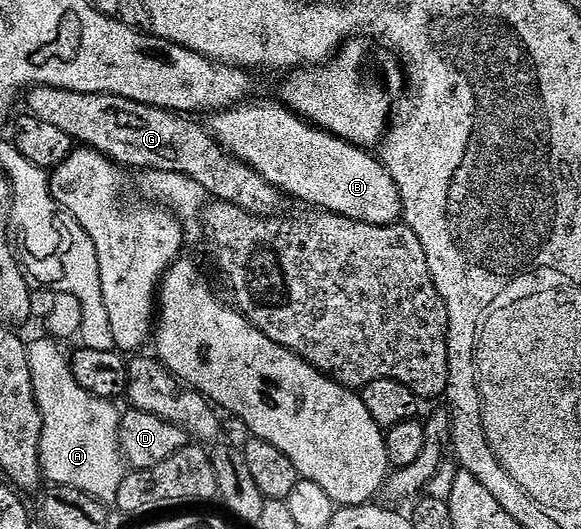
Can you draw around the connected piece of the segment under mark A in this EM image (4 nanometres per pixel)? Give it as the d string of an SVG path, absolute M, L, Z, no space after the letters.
M31 340L28 345L34 398L38 401L38 410L42 412L42 472L45 480L55 485L71 485L100 502L113 503L124 476L122 452L118 450L119 410L114 410L115 406L111 402L84 391L70 370L67 354L65 357L53 340L45 340Z

